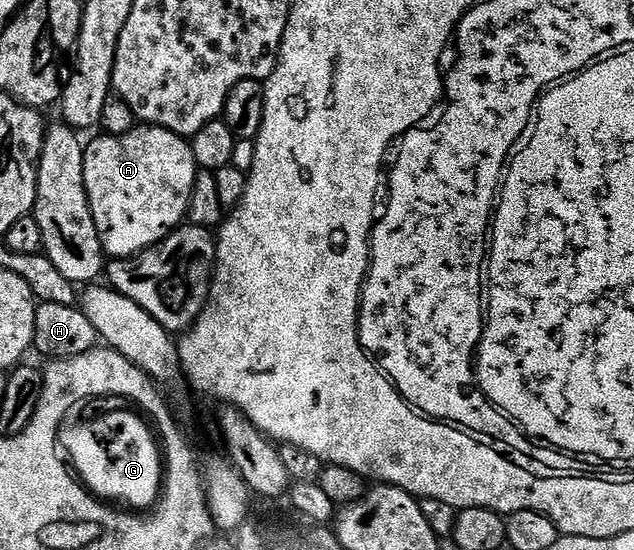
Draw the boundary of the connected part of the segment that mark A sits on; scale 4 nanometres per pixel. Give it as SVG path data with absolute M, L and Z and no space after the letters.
M138 124L123 136L104 132L98 135L93 143L85 146L83 160L83 180L87 188L87 200L91 204L91 216L95 216L95 228L106 255L110 259L129 258L154 246L156 242L162 242L186 221L199 167L192 145L182 135L162 126Z

